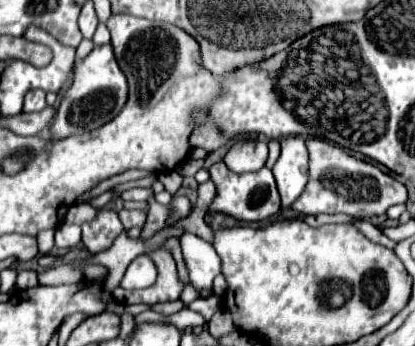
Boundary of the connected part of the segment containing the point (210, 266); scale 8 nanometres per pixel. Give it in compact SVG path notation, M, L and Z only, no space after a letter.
M193 233L179 237L179 243L189 269L191 285L197 289L211 289L215 275L221 273L221 259L213 245Z

